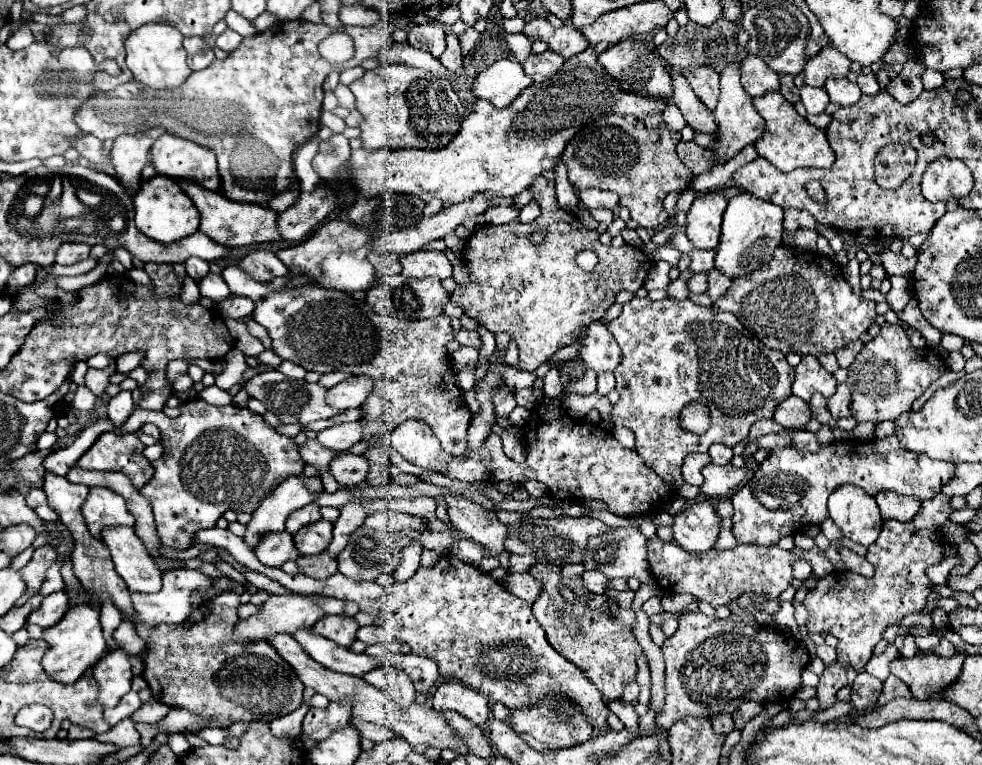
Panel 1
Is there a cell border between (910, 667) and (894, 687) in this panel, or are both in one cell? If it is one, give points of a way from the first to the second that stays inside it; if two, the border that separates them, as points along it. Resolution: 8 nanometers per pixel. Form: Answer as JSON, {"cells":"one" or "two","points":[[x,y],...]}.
{"cells":"two","points":[[891,674],[896,676],[896,678],[899,678],[902,682],[904,682],[906,686],[908,686],[913,697]]}

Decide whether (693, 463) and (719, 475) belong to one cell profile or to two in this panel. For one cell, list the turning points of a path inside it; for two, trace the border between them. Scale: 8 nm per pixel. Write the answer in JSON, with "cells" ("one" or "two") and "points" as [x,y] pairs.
{"cells":"two","points":[[699,486],[704,481],[704,477],[702,476],[701,471],[704,469],[704,466],[707,466],[711,463]]}

